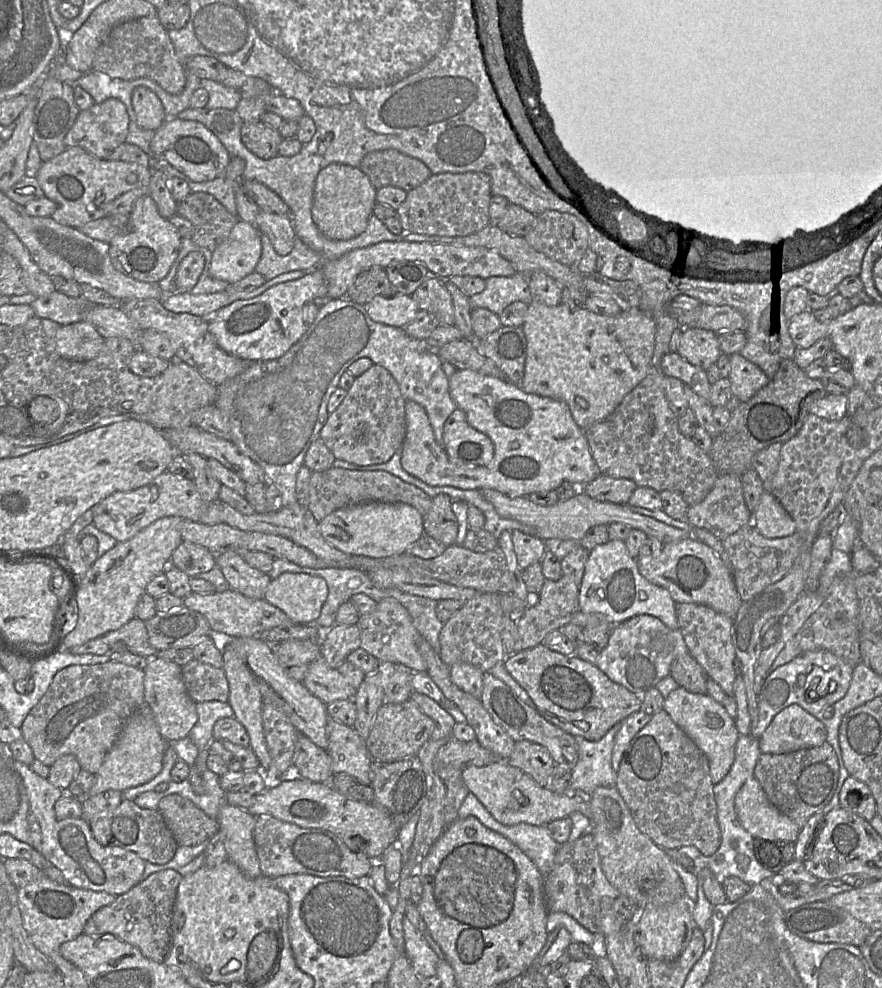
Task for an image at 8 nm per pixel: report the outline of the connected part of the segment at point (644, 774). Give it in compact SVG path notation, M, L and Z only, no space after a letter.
M664 710L654 714L631 740L615 786L638 828L662 849L694 845L705 856L717 852L720 830L707 757Z

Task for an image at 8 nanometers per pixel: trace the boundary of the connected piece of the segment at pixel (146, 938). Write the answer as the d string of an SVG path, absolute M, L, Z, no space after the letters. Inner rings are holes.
M175 870L154 872L109 905L100 908L86 922L83 933L112 934L135 946L148 959L163 963L171 943L171 921L177 889L183 876Z

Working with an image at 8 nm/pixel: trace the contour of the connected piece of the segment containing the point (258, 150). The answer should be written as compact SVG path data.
M259 121L243 123L241 140L246 148L261 159L272 159L278 156L278 147L283 137L278 130Z

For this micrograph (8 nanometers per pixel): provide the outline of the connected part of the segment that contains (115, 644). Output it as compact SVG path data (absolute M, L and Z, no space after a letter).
M137 617L102 638L111 652L130 652L145 658L157 656L158 651L149 643L145 622Z

